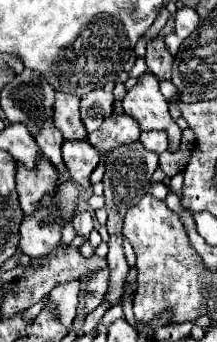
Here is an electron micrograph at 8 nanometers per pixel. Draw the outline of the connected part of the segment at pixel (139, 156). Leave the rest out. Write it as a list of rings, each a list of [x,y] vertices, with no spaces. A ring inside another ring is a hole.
[[[140,141],[136,143],[130,143],[130,145],[124,145],[124,147],[118,147],[114,149],[112,153],[108,153],[104,159],[104,165],[106,165],[106,173],[104,173],[104,197],[106,197],[106,211],[108,211],[108,233],[110,233],[110,241],[108,241],[108,267],[110,267],[110,285],[108,285],[108,291],[104,295],[104,299],[108,299],[110,307],[114,307],[116,303],[120,303],[122,295],[124,295],[124,279],[128,277],[128,261],[124,257],[124,249],[122,249],[122,241],[124,241],[124,235],[122,235],[122,219],[126,215],[126,211],[130,207],[134,207],[148,191],[150,191],[150,179],[152,179],[152,173],[156,171],[158,167],[158,155],[156,153],[150,153],[144,149],[144,145]]]

